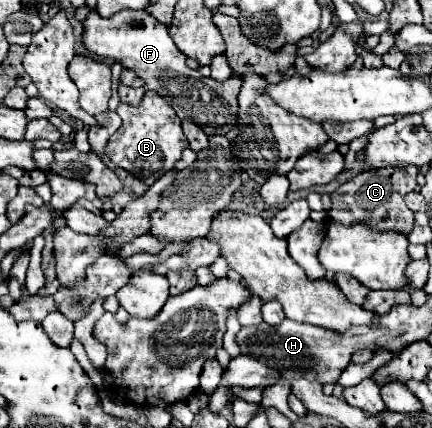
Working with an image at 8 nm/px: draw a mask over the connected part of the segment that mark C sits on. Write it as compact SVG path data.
M386 166L374 168L358 174L356 178L342 184L336 192L332 192L332 208L328 212L330 220L338 220L340 224L354 224L358 220L370 222L378 230L396 230L408 234L414 226L414 214L408 210L404 196L416 188L416 166Z

